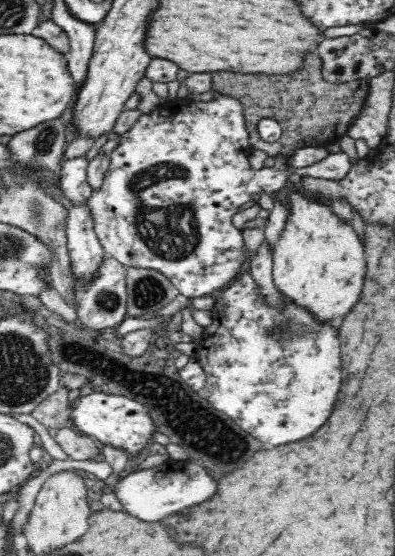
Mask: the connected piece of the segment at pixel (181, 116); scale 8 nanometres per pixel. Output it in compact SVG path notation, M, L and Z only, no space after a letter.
M217 95L217 99L211 102L197 102L197 99L172 98L169 101L161 101L159 105L153 107L148 114L143 114L130 128L129 131L120 134L119 146L110 153L111 165L103 183L99 189L94 191L89 200L89 207L95 218L95 229L97 235L107 253L111 253L113 259L120 261L125 267L134 267L137 269L153 269L160 271L173 285L179 290L181 295L190 299L194 297L208 296L211 293L220 293L229 289L235 282L235 277L243 271L249 258L249 250L243 242L243 229L238 229L233 225L233 217L239 213L241 205L253 199L255 193L271 193L281 189L291 175L289 164L284 163L280 166L275 164L273 167L265 169L253 169L251 167L248 154L251 150L247 130L243 123L243 112L241 104L237 100Z

